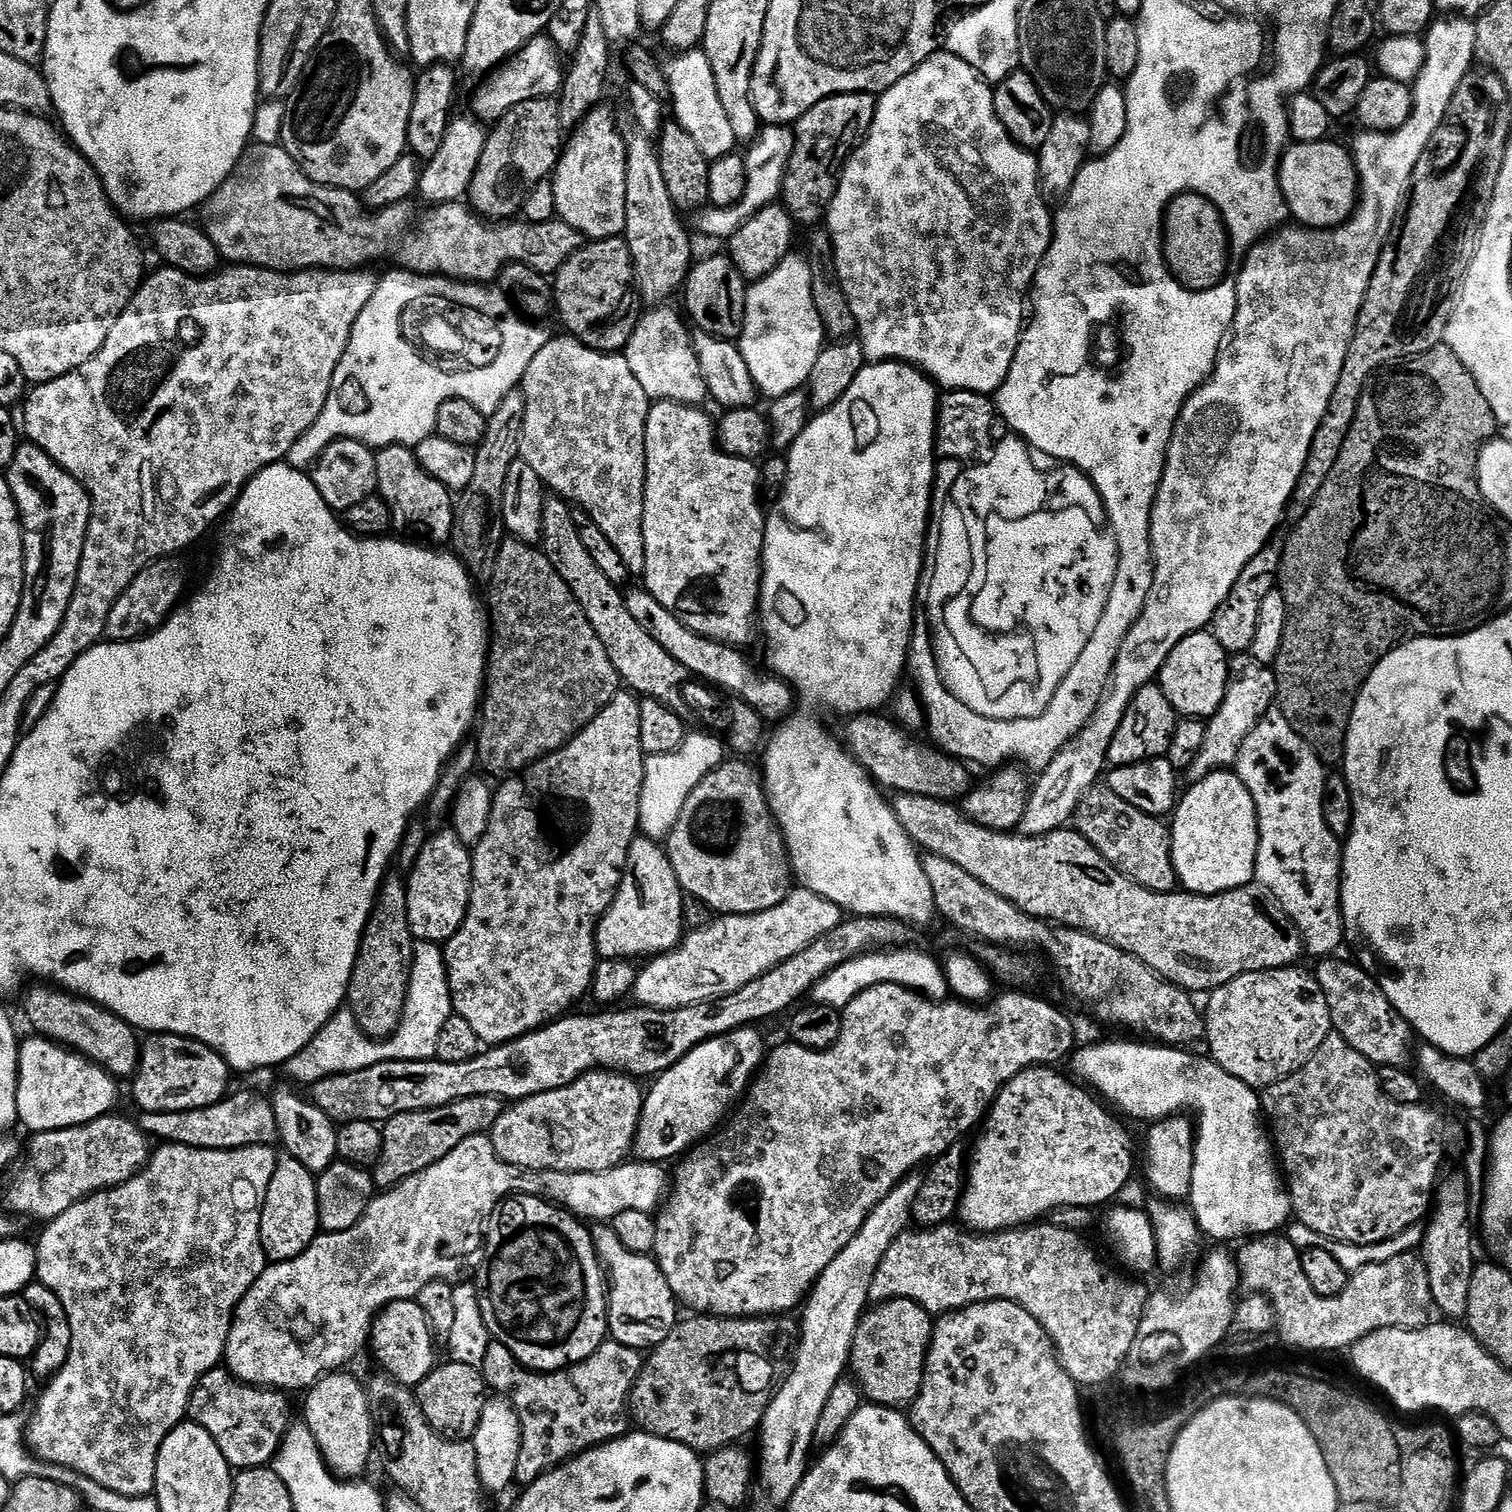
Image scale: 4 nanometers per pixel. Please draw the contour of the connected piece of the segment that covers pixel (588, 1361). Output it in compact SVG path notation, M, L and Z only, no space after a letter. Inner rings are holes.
M609 1338L601 1344L597 1352L590 1354L590 1358L586 1358L581 1364L574 1364L562 1372L533 1372L517 1362L514 1354L510 1354L510 1350L502 1346L502 1342L492 1340L486 1351L482 1369L484 1381L497 1397L512 1403L520 1419L520 1453L515 1483L520 1486L533 1484L540 1476L576 1459L584 1452L598 1448L609 1440L619 1440L621 1436L629 1435L630 1397L645 1364L645 1357L637 1349Z

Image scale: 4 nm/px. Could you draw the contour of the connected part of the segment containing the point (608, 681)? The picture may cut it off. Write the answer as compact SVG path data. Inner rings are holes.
M515 538L505 539L500 547L496 549L494 563L492 564L492 579L487 588L488 600L486 596L486 604L490 609L490 647L488 650L486 683L482 693L482 711L478 716L480 760L484 763L485 770L489 772L489 774L487 773L489 777L508 778L513 774L523 773L531 768L537 760L544 759L551 752L560 751L568 741L573 740L621 692L622 681L618 670L614 670L614 662L610 662L610 654L606 654L606 646L602 646L602 638L598 638L598 634L594 634L594 626L590 626L582 606L578 606L578 598L574 598L570 586L566 586L566 582L562 582L558 570L554 570L554 566L539 547L524 544L521 540Z

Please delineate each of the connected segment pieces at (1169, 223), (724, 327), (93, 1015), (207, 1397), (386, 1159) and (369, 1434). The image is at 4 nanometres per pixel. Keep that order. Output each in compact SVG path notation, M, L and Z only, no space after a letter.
M1198 192L1177 196L1165 213L1164 257L1173 275L1192 291L1215 288L1225 279L1228 256L1230 241L1219 207Z
M727 255L712 256L695 265L689 271L682 297L688 303L687 315L696 319L695 327L722 340L735 341L744 328L744 307L746 306L746 281Z
M56 986L36 987L40 988L30 989L28 997L24 1000L24 1012L32 1023L33 1033L80 1053L115 1078L135 1077L140 1066L142 1047L141 1037L136 1037L139 1036L137 1029L110 1010L106 1010L101 1004L85 1000L83 996L63 991Z
M227 1367L207 1372L196 1384L190 1405L191 1423L200 1424L226 1458L233 1470L263 1468L271 1465L280 1451L284 1438L293 1423L289 1397L279 1390L256 1388L236 1379Z
M475 1096L462 1098L441 1108L427 1108L421 1112L407 1112L392 1116L383 1125L384 1142L382 1154L374 1169L374 1184L377 1189L391 1190L406 1178L434 1166L446 1154L471 1136L491 1133L494 1122L506 1107L498 1096Z
M341 1370L325 1375L320 1383L307 1389L302 1420L314 1434L328 1467L341 1478L360 1478L372 1456L372 1443L377 1443L378 1425L365 1385L346 1373Z

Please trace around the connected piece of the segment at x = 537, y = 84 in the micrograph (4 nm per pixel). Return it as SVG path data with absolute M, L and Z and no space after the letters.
M544 34L537 36L525 46L524 51L517 52L499 71L488 78L490 79L488 84L484 85L476 96L475 115L481 121L496 122L522 102L555 97L564 87L566 75L565 65L560 65L560 59L562 53L551 39Z

